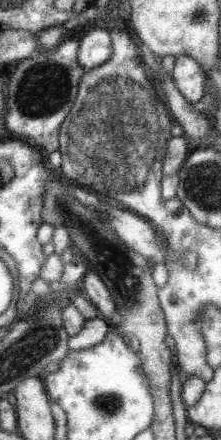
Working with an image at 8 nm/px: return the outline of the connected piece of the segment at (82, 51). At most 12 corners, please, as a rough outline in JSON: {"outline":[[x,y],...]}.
{"outline":[[110,30],[81,33],[77,59],[86,70],[111,57]]}

